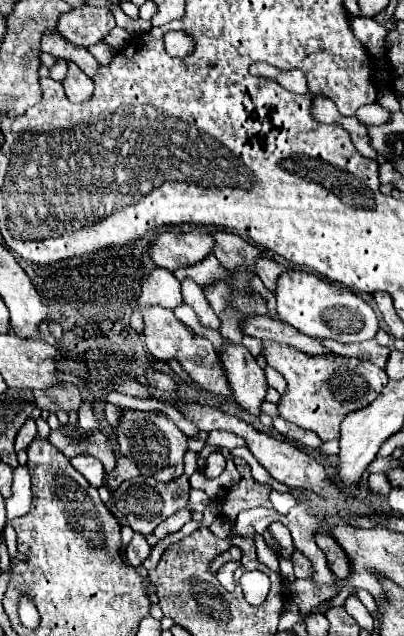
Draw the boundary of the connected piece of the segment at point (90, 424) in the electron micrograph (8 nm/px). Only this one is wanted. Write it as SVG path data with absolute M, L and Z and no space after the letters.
M82 401L82 405L80 405L78 425L80 425L82 429L88 429L88 431L98 431L98 421L94 419L92 407L90 407L90 403L86 403L86 401Z

